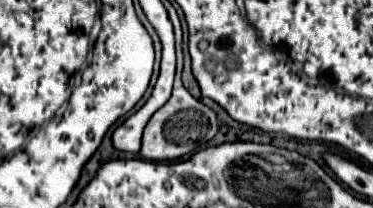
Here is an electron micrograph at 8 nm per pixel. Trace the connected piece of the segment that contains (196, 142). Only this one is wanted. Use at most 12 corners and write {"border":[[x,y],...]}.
{"border":[[182,86],[150,118],[140,154],[178,160],[218,134],[212,108]]}

